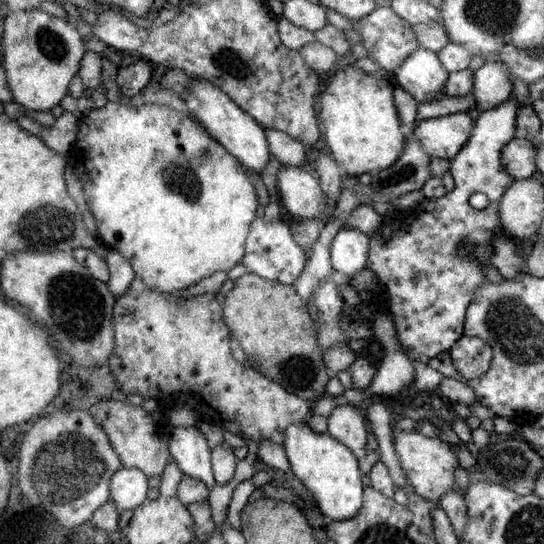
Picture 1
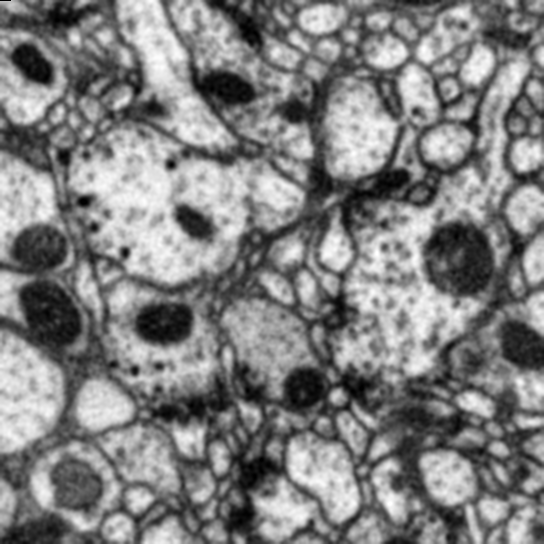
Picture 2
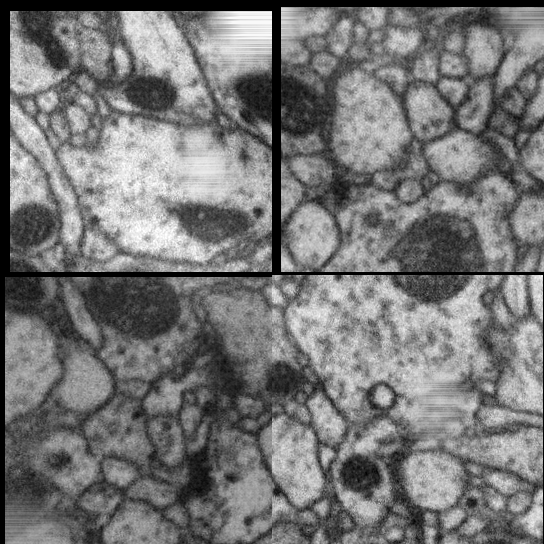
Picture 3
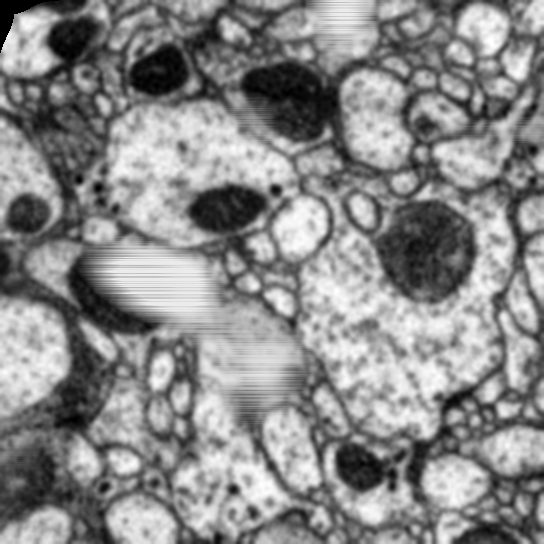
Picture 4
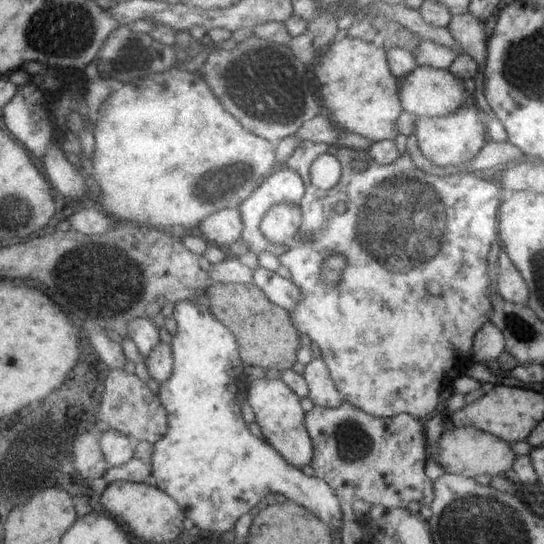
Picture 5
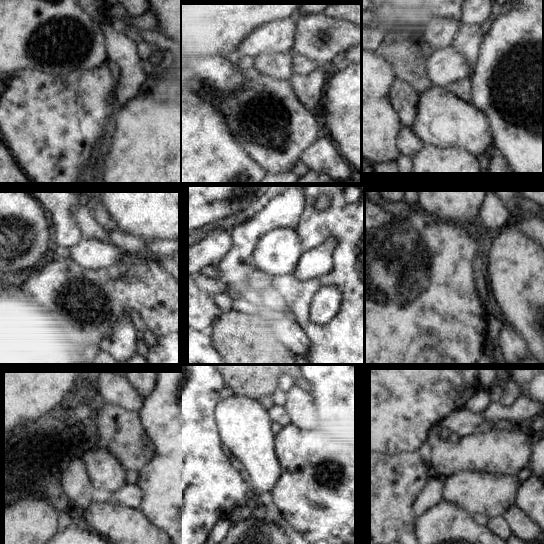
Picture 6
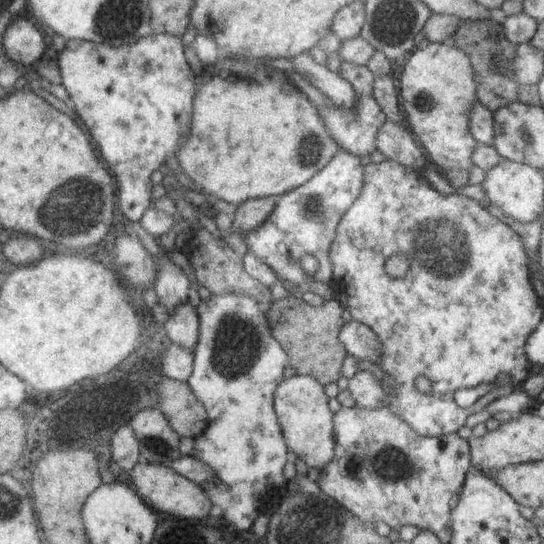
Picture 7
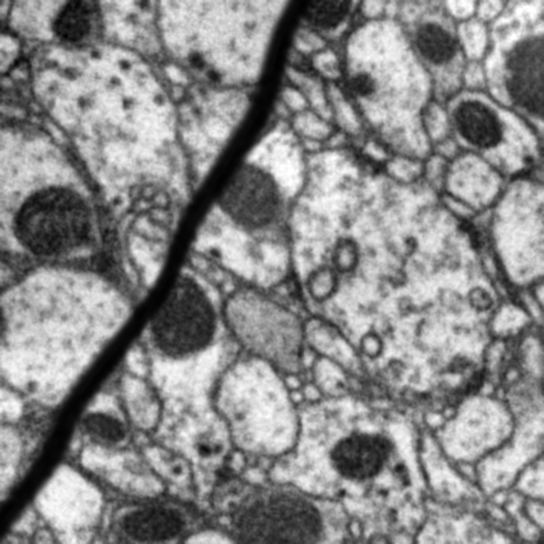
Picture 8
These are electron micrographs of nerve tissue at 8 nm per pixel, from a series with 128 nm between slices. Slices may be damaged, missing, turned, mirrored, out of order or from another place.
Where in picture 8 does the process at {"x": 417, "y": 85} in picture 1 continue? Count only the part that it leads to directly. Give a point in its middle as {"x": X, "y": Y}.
{"x": 511, "y": 143}

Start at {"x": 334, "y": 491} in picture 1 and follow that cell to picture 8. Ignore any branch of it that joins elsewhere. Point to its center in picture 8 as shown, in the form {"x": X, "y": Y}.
{"x": 253, "y": 395}

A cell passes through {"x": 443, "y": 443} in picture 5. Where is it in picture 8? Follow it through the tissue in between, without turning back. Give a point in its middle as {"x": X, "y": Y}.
{"x": 497, "y": 471}

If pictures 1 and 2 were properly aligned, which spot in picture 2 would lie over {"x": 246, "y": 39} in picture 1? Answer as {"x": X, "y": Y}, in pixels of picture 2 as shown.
{"x": 225, "y": 56}

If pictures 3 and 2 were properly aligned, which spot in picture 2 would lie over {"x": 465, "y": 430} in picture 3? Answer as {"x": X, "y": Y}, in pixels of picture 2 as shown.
{"x": 499, "y": 430}

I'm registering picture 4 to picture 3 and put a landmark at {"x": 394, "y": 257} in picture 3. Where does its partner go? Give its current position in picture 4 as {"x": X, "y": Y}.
{"x": 385, "y": 251}

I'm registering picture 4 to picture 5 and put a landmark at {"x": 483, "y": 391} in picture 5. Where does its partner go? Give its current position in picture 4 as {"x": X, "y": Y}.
{"x": 492, "y": 426}

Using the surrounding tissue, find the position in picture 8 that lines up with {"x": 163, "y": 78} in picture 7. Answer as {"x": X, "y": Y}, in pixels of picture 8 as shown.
{"x": 139, "y": 89}

